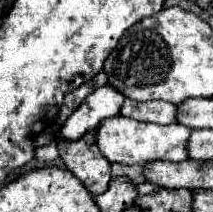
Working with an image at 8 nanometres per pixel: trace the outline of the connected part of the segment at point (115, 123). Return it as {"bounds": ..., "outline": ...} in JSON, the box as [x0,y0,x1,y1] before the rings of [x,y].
{"bounds":[98,116,190,164],"outline":[[[112,116],[108,120],[102,120],[98,126],[98,148],[102,156],[110,162],[122,162],[122,164],[148,164],[154,160],[170,160],[170,162],[182,162],[188,160],[188,138],[190,128],[182,124],[150,124],[150,122],[138,122],[130,120],[126,116]]]}

